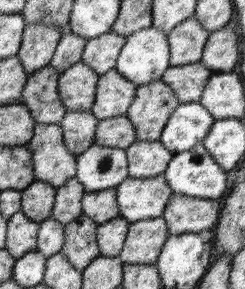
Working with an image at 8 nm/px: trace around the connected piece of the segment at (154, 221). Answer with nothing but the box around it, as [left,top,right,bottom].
[119,216,168,264]

